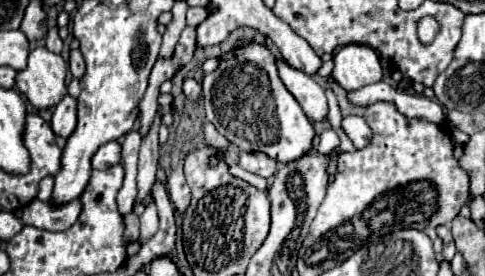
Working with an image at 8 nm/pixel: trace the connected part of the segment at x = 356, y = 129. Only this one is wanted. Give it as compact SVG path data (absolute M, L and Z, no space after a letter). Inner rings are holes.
M345 116L343 130L355 144L355 148L365 148L371 142L371 128L361 116Z

